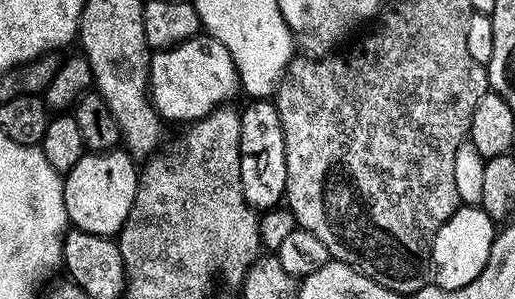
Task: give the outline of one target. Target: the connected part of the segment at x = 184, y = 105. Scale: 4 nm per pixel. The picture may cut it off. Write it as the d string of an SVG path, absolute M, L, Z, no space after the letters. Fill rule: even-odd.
M198 35L189 41L179 43L170 49L154 52L149 58L149 95L153 108L166 122L185 121L192 123L228 106L233 96L239 93L239 74L231 59L231 51L219 43L219 39L208 35Z

